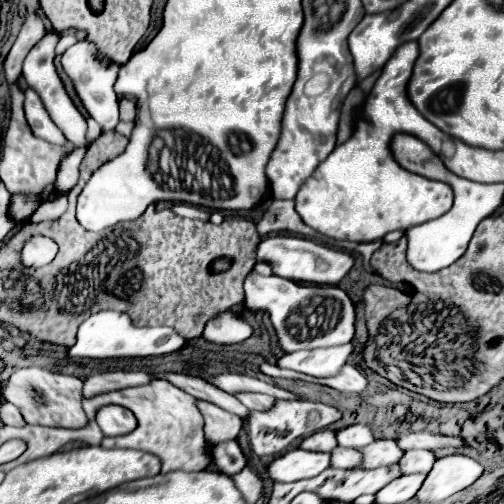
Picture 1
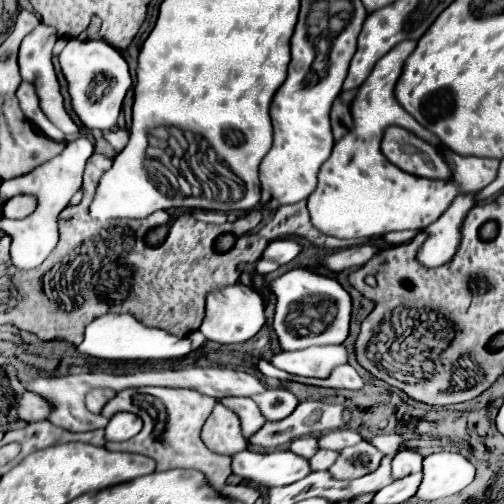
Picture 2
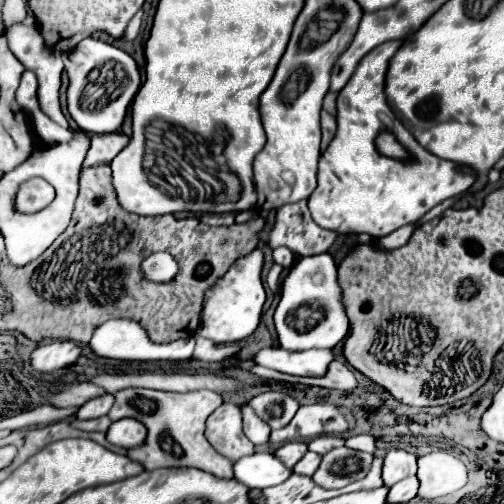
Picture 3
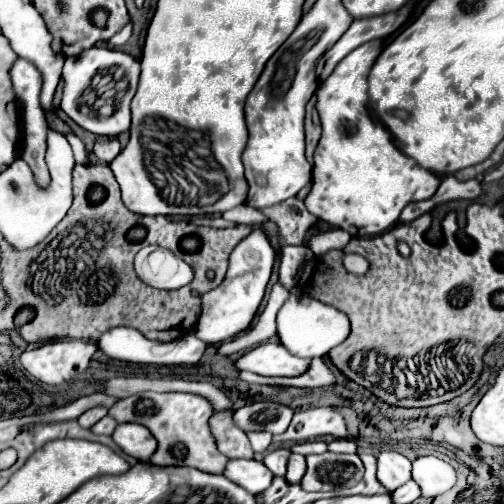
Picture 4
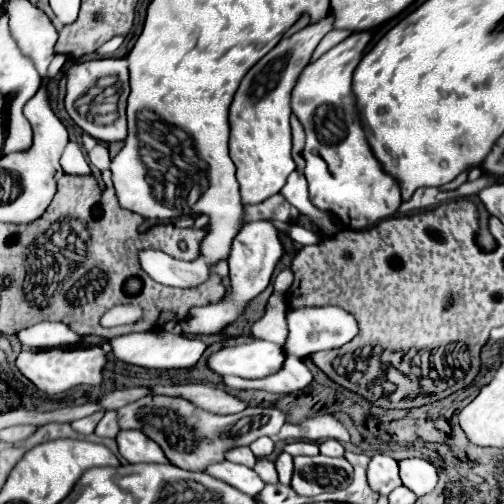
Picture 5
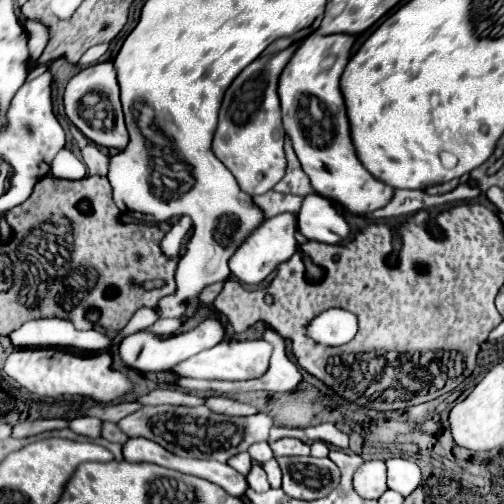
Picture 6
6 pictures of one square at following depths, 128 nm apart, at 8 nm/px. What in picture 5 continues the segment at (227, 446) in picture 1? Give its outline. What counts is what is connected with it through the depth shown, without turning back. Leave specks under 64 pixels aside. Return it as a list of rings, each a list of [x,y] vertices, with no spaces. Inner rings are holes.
[[[220,462],[220,464],[212,464],[212,468],[208,468],[208,474],[218,478],[218,480],[224,480],[228,482],[230,486],[238,488],[240,492],[248,494],[248,496],[256,496],[266,484],[264,480],[248,466],[242,466],[242,464],[234,464],[234,462]]]

